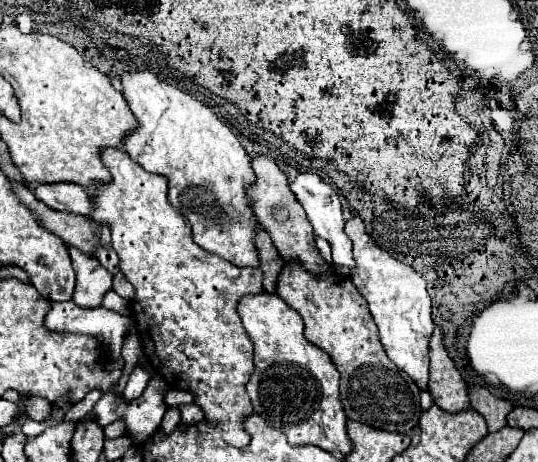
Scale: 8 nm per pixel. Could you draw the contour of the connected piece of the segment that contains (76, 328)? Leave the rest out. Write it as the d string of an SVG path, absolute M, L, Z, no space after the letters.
M65 301L51 303L51 311L45 317L45 327L57 333L101 333L107 353L113 355L113 359L119 359L125 335L135 331L135 321L131 315L119 315L117 311L105 307L83 309L73 301Z

